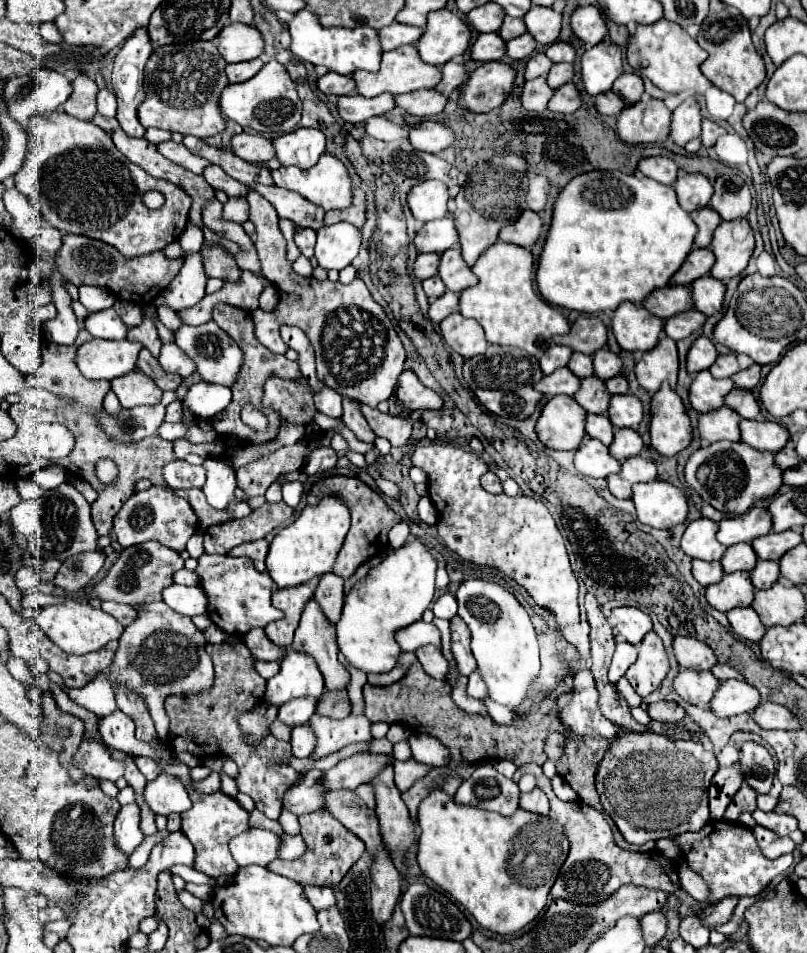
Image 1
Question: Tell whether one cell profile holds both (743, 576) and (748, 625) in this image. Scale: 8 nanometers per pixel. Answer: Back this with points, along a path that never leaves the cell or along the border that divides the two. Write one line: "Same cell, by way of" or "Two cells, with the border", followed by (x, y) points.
Two cells, with the border (726, 613), (727, 611), (730, 611), (731, 609), (737, 607), (743, 608), (751, 606)

